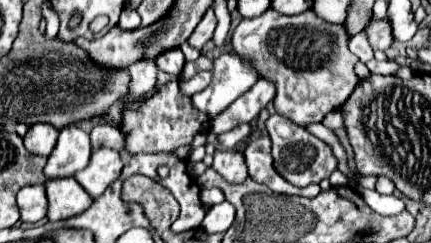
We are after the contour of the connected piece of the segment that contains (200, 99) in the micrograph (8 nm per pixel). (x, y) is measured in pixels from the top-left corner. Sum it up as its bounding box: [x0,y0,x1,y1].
[191,52,257,118]

